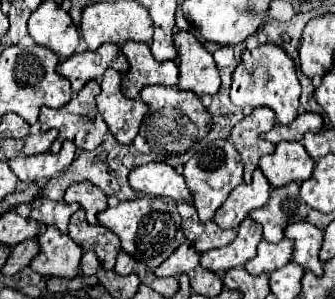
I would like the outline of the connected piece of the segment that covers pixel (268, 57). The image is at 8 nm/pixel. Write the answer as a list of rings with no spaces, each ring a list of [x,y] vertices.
[[[265,43],[253,51],[243,53],[243,59],[233,73],[233,85],[231,85],[231,101],[237,107],[241,109],[269,107],[275,111],[277,123],[287,125],[297,115],[299,95],[301,95],[301,85],[297,81],[295,63],[281,47],[273,43]]]

